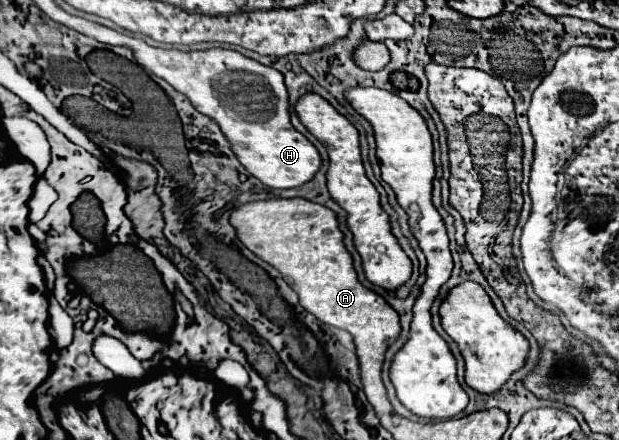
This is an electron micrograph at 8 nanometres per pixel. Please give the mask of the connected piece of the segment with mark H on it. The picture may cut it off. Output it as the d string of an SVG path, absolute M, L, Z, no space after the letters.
M69 26L107 46L127 46L133 50L137 64L155 76L167 80L177 92L185 94L193 106L217 120L219 128L231 142L233 152L249 174L269 188L297 188L309 182L321 166L319 150L299 134L289 116L289 94L279 70L263 66L235 50L211 48L201 52L183 52L177 48L153 48L139 38L119 34L107 26Z

